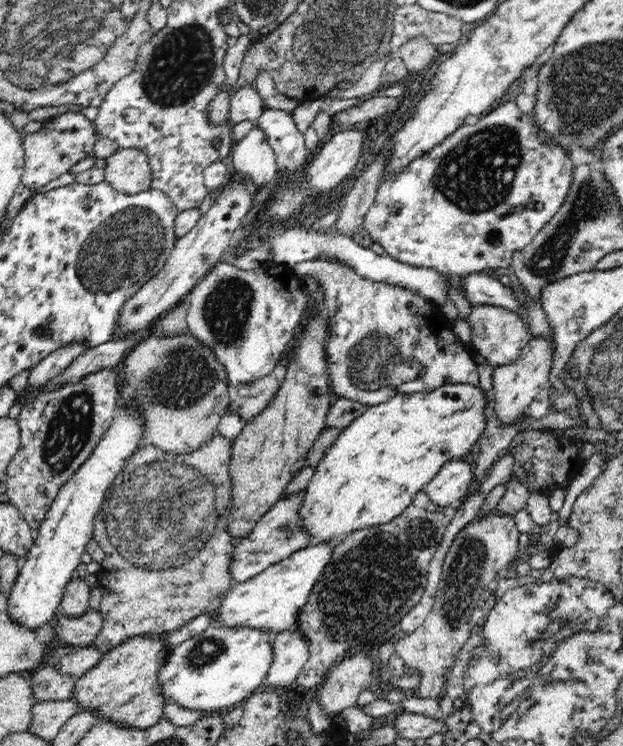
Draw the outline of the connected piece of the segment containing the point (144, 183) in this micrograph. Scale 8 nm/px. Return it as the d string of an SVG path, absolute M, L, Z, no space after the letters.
M118 148L105 159L104 180L119 193L139 193L151 189L151 164L146 153Z

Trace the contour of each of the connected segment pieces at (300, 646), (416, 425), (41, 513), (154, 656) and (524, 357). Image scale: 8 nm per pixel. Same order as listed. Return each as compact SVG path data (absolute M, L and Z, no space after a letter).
M297 629L284 630L272 635L272 662L269 664L265 688L290 686L301 668L307 663L309 650Z
M449 384L416 394L397 394L383 404L368 407L362 416L342 429L336 442L326 450L314 476L303 491L299 517L312 544L340 541L360 528L386 524L396 518L452 459L468 459L485 430L485 393L479 384Z
M114 367L102 368L98 372L84 376L76 384L68 382L56 390L40 392L30 403L23 406L21 414L16 419L20 428L21 446L11 460L3 480L7 486L5 493L8 496L8 503L23 514L31 529L39 528L60 488L79 472L79 468L96 449L116 417L115 412L120 408L121 394L120 378Z
M165 634L134 636L104 653L96 666L87 670L74 686L73 699L79 708L93 710L98 722L119 724L120 728L150 728L162 716L164 705L162 687L157 676L170 650L165 647Z
M550 327L550 336L533 337L521 350L516 362L492 369L492 393L494 394L494 414L498 421L504 424L514 424L527 411L532 410L534 400L542 388L548 388L549 376L552 370L552 359L555 354L555 342L553 342L553 331Z

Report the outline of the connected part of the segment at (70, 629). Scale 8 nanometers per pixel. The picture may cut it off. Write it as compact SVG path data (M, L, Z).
M89 608L82 616L58 615L53 626L59 640L76 647L88 647L93 644L102 623L99 611Z

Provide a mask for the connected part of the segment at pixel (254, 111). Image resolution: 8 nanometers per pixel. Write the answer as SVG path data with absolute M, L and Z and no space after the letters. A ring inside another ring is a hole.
M246 84L237 90L229 102L229 124L235 125L244 120L255 121L266 110L266 103L255 86Z

